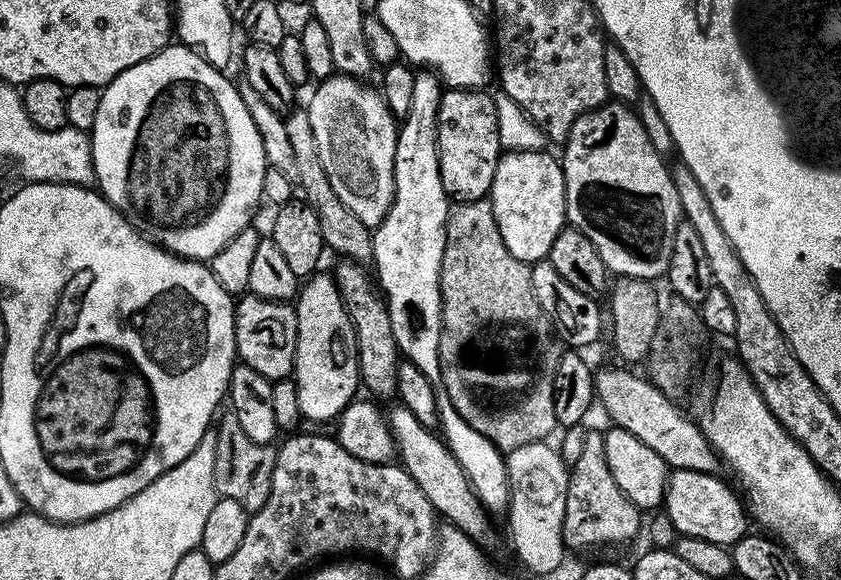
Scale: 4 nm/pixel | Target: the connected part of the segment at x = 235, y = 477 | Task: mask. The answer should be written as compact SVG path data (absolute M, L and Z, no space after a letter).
M230 410L225 411L225 416L219 417L215 425L216 453L214 454L214 486L217 497L225 496L234 498L248 513L257 512L262 506L266 506L266 498L270 498L270 478L274 478L274 466L276 465L277 449L272 444L259 444L253 442L249 436L238 426L238 418Z

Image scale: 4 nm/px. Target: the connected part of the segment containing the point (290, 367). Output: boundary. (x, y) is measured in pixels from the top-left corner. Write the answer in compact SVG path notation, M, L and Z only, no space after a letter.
M244 294L236 305L236 355L239 363L258 370L267 380L287 380L296 366L298 318L295 307L283 300L267 300L261 296Z

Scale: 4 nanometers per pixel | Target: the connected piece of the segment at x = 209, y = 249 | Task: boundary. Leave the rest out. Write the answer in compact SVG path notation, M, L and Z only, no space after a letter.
M169 43L167 48L154 54L149 60L138 62L138 66L130 66L130 70L122 70L102 91L102 106L98 106L98 118L94 118L94 126L90 133L92 142L92 165L96 171L95 187L100 195L105 196L112 205L143 235L149 237L154 244L159 244L167 252L173 252L184 260L211 262L230 242L230 238L238 235L242 229L249 227L252 221L252 207L261 203L264 191L262 182L268 169L266 150L262 150L262 137L258 135L258 126L254 126L254 118L250 118L250 110L246 110L246 102L238 94L235 83L224 77L225 73L213 64L207 64L199 52L179 43Z

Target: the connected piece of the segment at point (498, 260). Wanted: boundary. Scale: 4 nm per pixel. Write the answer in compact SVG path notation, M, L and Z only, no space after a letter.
M485 198L483 200L475 200L474 202L456 202L451 205L448 209L448 224L446 225L446 246L442 250L442 270L440 271L440 297L442 298L442 314L440 315L440 364L448 364L448 381L442 385L442 388L452 388L452 393L448 395L450 402L454 406L454 410L458 410L458 414L463 416L464 421L471 426L474 430L478 430L478 434L482 434L489 442L496 448L500 449L501 453L507 454L515 450L516 447L525 446L526 443L538 443L540 441L547 441L549 439L551 432L558 428L556 422L556 415L554 414L554 378L556 377L556 372L544 372L544 380L540 380L540 384L536 384L536 392L532 393L532 396L528 397L528 403L524 404L524 408L517 409L517 412L512 411L512 409L506 409L504 411L491 411L488 408L473 408L467 407L465 399L463 397L464 388L456 388L456 380L452 380L452 360L456 360L456 348L460 348L456 340L464 339L464 336L472 332L472 328L476 328L476 324L480 324L480 320L532 320L532 316L536 316L536 307L538 307L538 302L534 298L534 290L532 289L532 269L527 264L523 264L518 258L514 258L514 254L510 254L510 250L506 250L506 242L502 242L502 234L498 234L498 222L494 222L494 210L492 209L491 199Z

